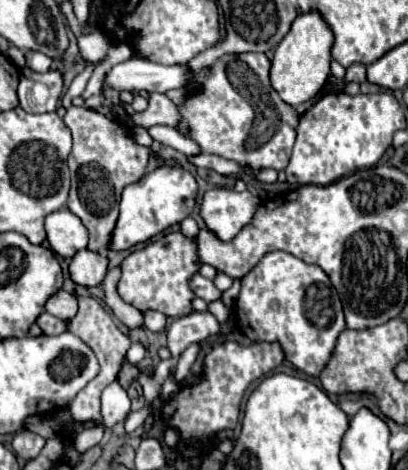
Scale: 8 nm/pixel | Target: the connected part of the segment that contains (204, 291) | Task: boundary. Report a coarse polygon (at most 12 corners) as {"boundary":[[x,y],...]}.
{"boundary":[[201,274],[191,276],[193,294],[205,302],[221,298],[211,280]]}

